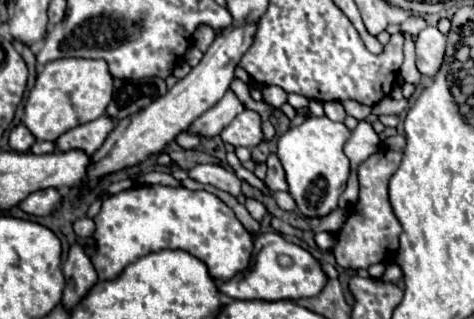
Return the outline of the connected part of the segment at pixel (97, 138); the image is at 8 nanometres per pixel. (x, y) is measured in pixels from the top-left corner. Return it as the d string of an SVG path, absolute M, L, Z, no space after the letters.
M101 116L93 122L81 124L77 128L71 128L69 132L61 134L55 140L55 150L57 152L71 152L71 150L81 150L87 156L91 156L95 150L101 148L109 132L113 130L113 120L107 120L107 116Z

